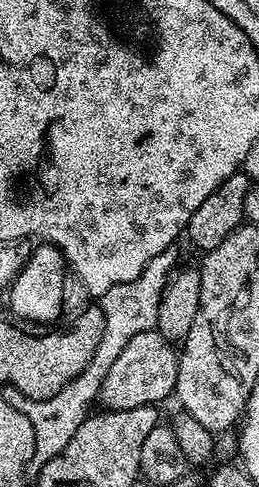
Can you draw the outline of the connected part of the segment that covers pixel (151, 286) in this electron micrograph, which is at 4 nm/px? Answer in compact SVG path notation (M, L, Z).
M171 244L163 251L159 251L159 255L155 255L155 259L151 259L151 263L147 263L135 279L111 287L111 291L107 291L99 298L99 308L103 311L103 339L99 339L99 347L95 347L91 363L87 363L83 372L75 379L71 379L71 383L64 385L58 393L42 400L43 445L45 457L49 461L55 459L55 455L59 455L63 447L67 447L67 443L71 443L71 435L75 435L75 431L79 431L86 417L90 416L89 404L98 400L101 381L107 375L111 363L119 359L123 347L127 347L127 343L131 343L135 335L156 326L159 299L179 265L177 248L176 244Z

